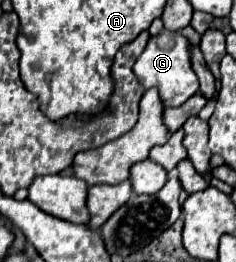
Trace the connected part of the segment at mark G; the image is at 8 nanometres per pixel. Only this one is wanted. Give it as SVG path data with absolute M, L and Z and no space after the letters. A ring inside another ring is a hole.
M162 29L158 35L150 37L146 49L138 55L134 63L134 73L136 77L140 77L144 89L150 89L150 87L160 89L160 97L166 107L178 107L198 91L198 77L190 63L188 39L174 31Z

